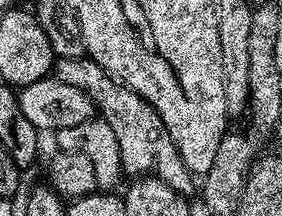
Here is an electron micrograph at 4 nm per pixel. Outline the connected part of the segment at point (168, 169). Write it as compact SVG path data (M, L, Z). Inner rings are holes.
M73 57L59 59L53 67L54 78L65 81L65 85L73 85L73 89L81 89L95 102L95 110L109 126L120 133L119 148L124 172L131 177L155 176L182 196L190 196L193 176L181 161L161 117L156 113L154 105L146 103L132 87L126 87L115 79L97 61L90 57ZM131 131L131 135L126 135Z

